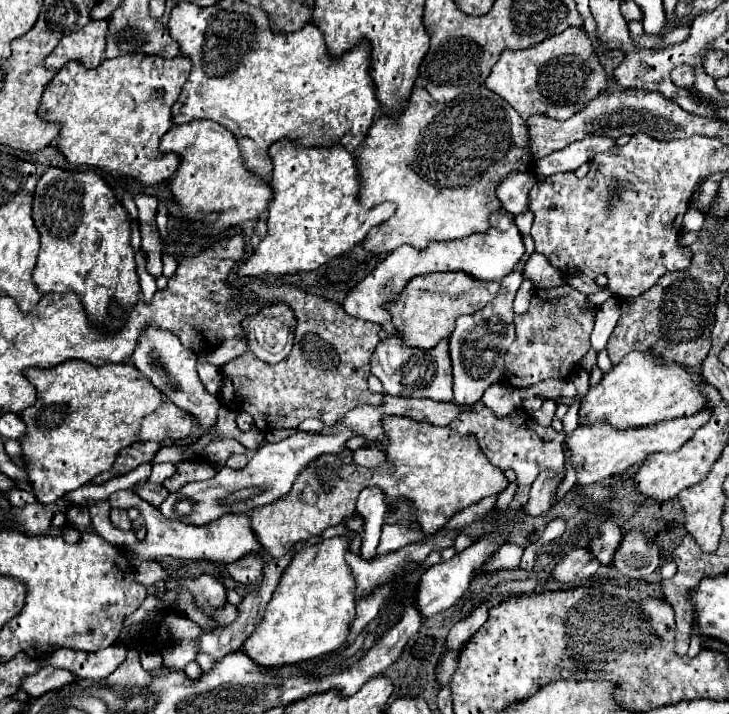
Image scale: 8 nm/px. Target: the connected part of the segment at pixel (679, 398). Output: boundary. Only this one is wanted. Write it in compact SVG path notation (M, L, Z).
M631 352L621 360L621 364L613 366L595 388L589 388L579 410L587 420L581 424L607 420L615 428L623 430L631 426L657 424L675 416L689 416L703 410L707 404L707 396L703 394L705 384L707 382L699 372L691 372L681 364L661 362L651 352Z

